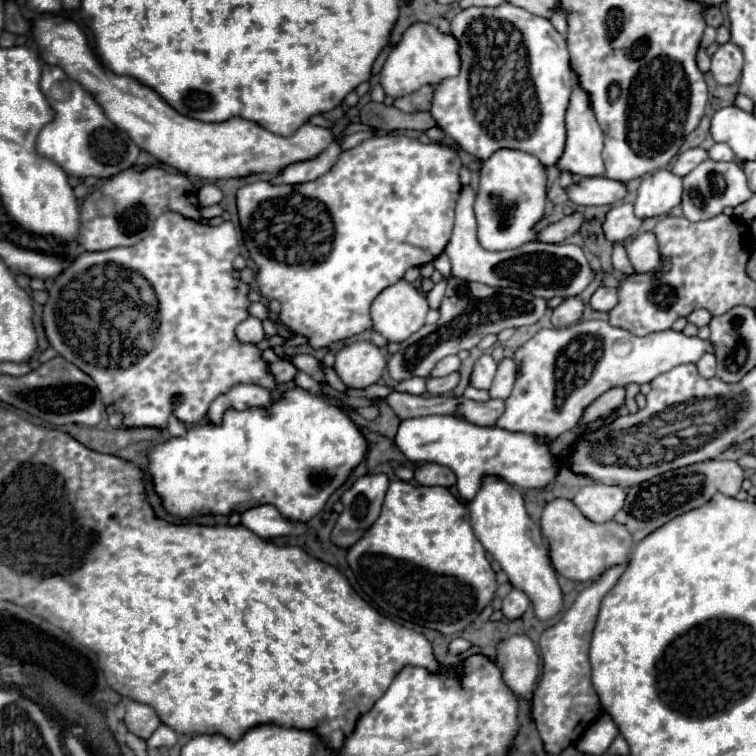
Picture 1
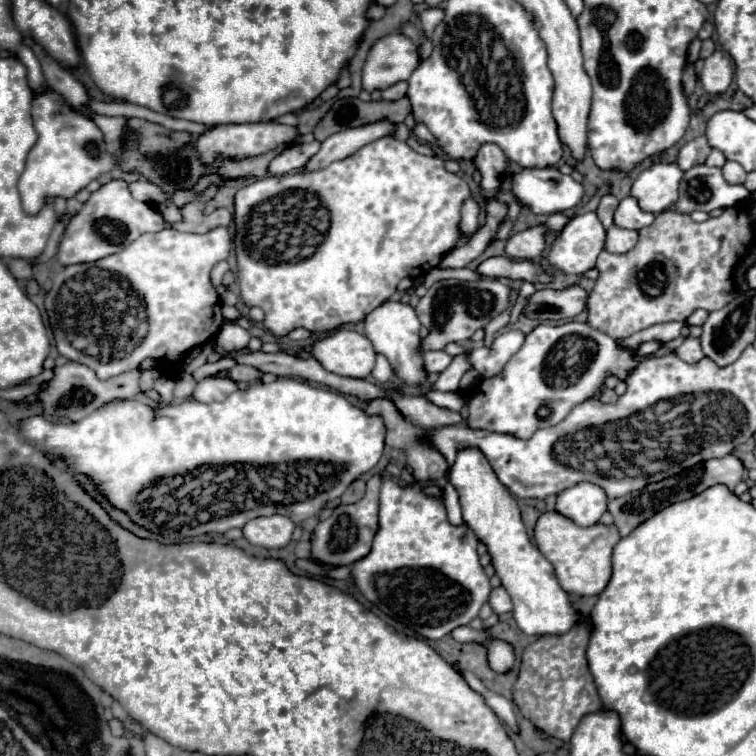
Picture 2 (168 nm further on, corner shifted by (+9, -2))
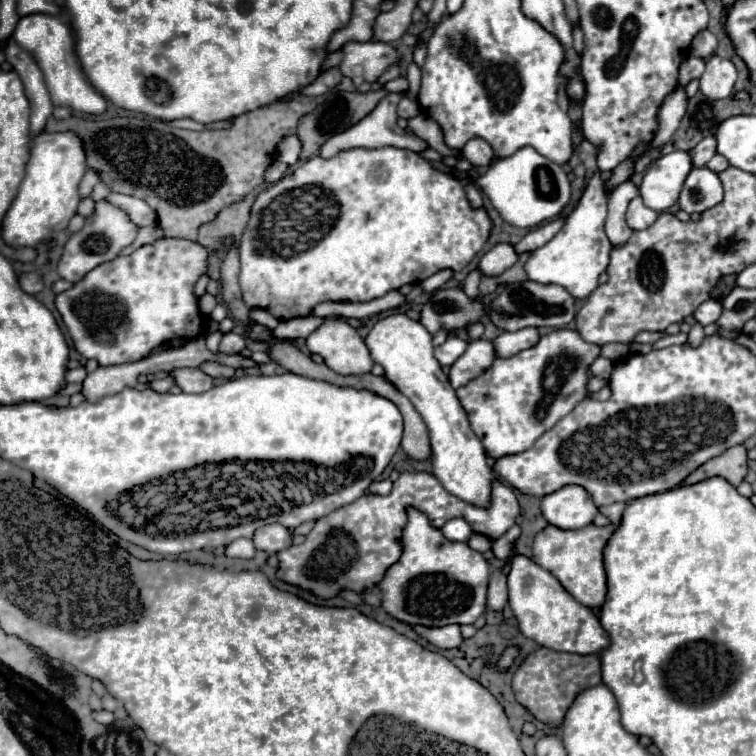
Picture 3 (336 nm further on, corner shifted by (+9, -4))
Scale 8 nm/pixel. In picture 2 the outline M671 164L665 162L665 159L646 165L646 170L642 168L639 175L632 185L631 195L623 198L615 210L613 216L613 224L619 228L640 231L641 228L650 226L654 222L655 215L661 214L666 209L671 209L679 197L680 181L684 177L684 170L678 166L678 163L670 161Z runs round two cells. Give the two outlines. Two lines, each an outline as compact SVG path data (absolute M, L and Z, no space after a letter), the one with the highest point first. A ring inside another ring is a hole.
M665 159L646 165L646 170L642 168L639 175L632 185L631 195L639 204L639 208L645 212L652 212L654 215L661 214L666 209L671 209L679 197L680 181L684 177L684 170L678 166L678 163L670 161L671 164L665 162Z
M632 195L623 198L615 210L613 224L619 228L640 231L641 228L650 226L654 222L655 215L652 212L645 212L639 208L639 204Z

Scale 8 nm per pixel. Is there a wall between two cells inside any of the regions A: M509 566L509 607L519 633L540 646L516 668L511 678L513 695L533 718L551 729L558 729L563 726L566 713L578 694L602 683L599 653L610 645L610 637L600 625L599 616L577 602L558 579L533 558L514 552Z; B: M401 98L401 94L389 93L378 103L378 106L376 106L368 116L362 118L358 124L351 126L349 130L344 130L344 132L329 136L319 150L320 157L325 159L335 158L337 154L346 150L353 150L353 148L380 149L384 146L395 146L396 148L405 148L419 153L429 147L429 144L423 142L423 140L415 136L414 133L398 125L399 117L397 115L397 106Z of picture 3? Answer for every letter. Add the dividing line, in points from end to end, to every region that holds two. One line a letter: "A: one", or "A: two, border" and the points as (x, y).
A: two, border (540, 647), (545, 646), (553, 650), (582, 654), (598, 654)
B: one

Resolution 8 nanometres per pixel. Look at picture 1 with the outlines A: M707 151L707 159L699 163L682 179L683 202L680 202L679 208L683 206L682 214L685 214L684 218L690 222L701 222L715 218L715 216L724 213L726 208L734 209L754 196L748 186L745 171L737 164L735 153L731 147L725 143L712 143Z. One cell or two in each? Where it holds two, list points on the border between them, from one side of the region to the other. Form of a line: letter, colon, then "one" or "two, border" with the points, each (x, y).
A: two, border (708, 158), (714, 161), (735, 159)

